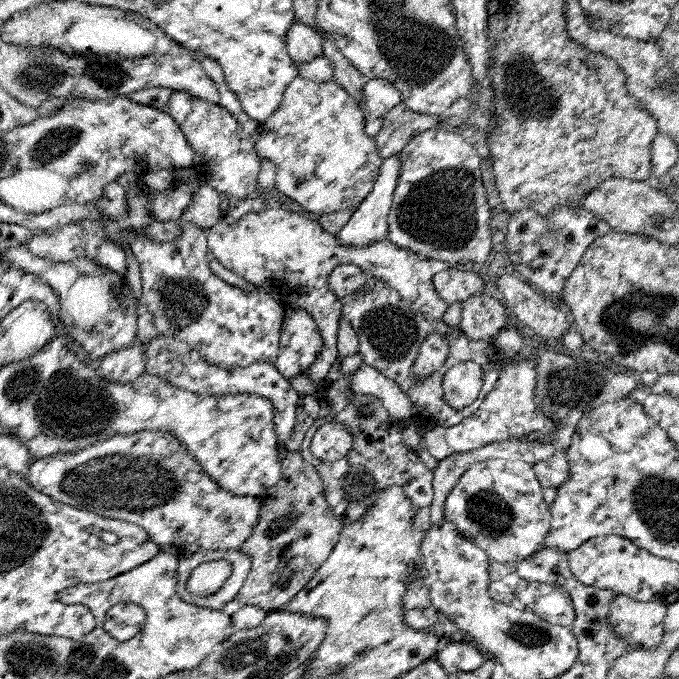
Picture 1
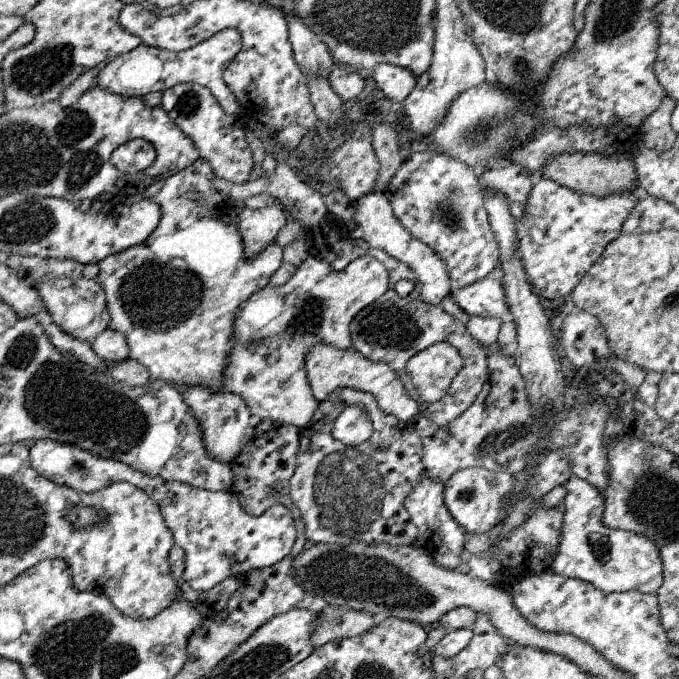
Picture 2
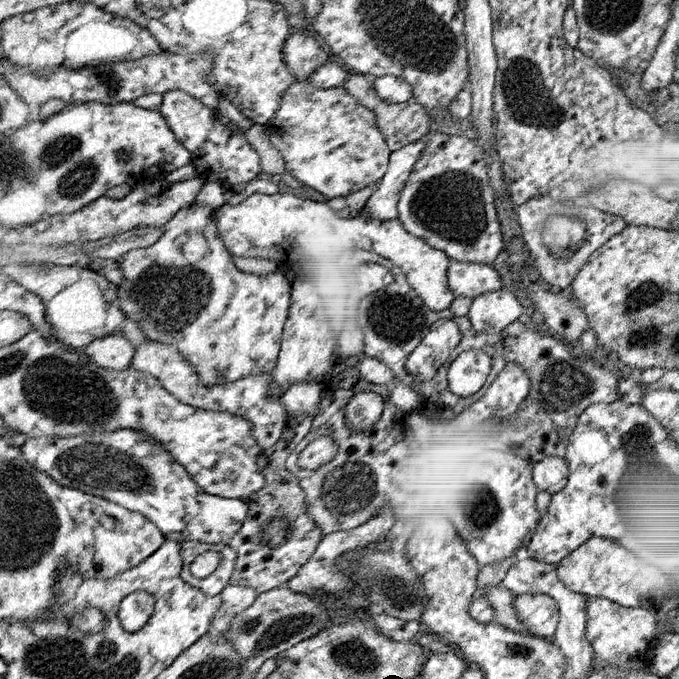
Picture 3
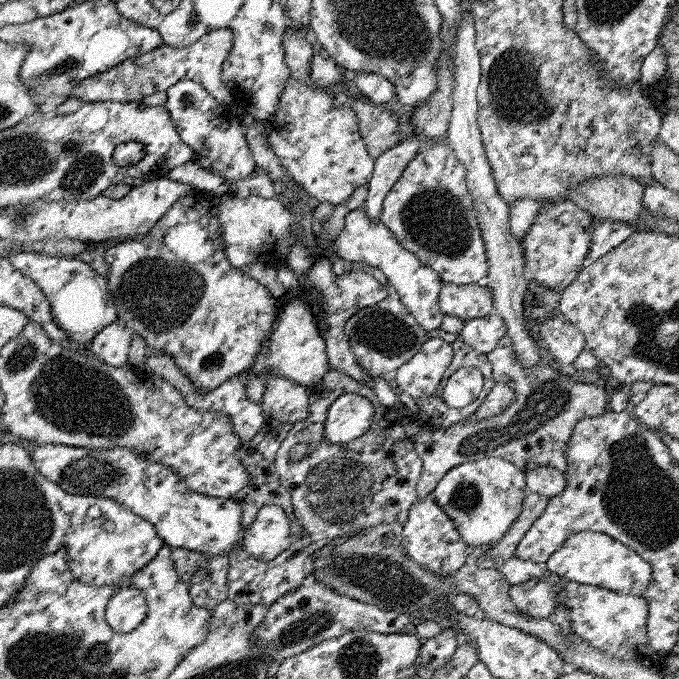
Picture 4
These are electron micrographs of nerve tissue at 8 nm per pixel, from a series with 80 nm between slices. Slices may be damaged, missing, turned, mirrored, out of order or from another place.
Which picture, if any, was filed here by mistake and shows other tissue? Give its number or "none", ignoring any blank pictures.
none

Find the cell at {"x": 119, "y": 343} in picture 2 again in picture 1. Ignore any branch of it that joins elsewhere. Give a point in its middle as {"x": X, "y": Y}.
{"x": 126, "y": 365}

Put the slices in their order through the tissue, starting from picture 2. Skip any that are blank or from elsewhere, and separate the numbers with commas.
2, 4, 3, 1

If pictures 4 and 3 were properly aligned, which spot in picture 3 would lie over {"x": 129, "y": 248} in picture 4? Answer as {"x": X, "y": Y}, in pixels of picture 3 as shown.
{"x": 132, "y": 252}

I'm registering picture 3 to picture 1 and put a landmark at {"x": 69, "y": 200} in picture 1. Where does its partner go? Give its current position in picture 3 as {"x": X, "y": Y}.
{"x": 57, "y": 218}

